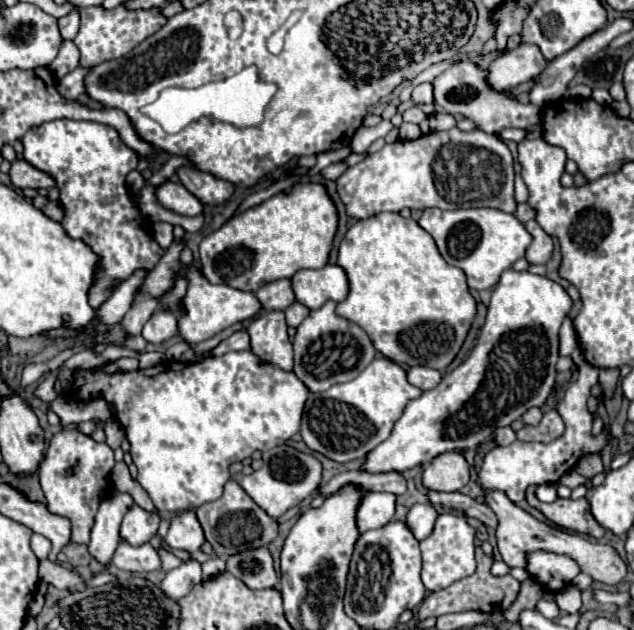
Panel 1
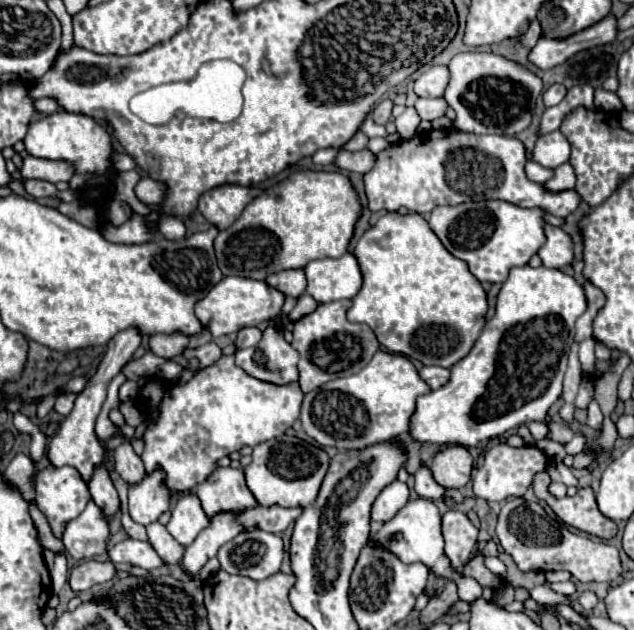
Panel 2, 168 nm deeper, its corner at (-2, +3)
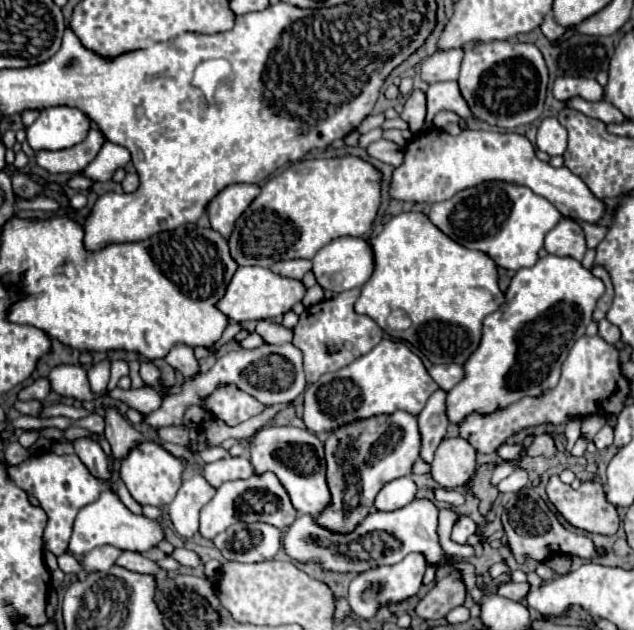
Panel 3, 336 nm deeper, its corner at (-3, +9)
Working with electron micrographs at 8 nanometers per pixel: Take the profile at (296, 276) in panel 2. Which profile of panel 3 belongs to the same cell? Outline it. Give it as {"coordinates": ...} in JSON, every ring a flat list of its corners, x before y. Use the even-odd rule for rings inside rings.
{"coordinates":[[290,259,290,261,278,261,270,267,274,273,284,275,284,277,292,277,292,279,302,279,310,269,312,269,312,261,308,259]]}

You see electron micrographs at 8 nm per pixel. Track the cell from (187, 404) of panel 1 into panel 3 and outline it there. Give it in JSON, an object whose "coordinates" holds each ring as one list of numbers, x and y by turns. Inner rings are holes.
{"coordinates":[[234,385,216,389,212,395,208,395,204,399,204,407,216,419,226,421,228,425,238,425,238,423,258,415,264,409,264,405,260,401,254,401,254,397,250,397,248,393,234,389]]}

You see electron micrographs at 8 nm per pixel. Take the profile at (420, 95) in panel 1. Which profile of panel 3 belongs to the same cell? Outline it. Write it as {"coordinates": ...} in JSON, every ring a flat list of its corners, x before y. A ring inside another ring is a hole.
{"coordinates":[[450,49,442,53,434,53,422,63,422,79,426,83,436,81,454,81,460,75,464,51,462,49]]}

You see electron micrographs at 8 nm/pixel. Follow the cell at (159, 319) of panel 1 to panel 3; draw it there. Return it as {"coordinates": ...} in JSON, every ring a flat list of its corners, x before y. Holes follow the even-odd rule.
{"coordinates":[[186,345,174,347,168,353,166,363,172,365,174,369,178,369,186,379,194,379,198,375,198,371,200,371,200,365,198,365,198,361,194,357,194,351,190,347,186,347]]}

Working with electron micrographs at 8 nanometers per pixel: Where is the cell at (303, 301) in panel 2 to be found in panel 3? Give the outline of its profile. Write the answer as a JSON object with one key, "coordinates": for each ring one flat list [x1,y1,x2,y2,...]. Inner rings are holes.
{"coordinates":[[314,285,314,287,308,289,308,293,306,293,306,297,302,299,302,303,304,303,304,307,310,307,310,305,320,303,322,299,324,299,324,289,322,289,320,285]]}

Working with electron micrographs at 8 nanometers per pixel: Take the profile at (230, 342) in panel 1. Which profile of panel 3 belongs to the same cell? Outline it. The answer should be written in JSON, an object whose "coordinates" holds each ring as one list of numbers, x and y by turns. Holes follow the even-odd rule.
{"coordinates":[[260,321,256,325,256,333,264,339,264,343,270,343,270,345,284,345,284,343,290,343,292,341,292,335,294,331,284,327,282,323,276,323,276,321]]}

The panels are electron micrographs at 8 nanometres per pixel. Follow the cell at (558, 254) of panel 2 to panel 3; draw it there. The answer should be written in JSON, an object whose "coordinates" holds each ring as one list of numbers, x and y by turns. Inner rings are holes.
{"coordinates":[[562,219,548,235,544,243,546,251,552,255,568,255,582,261,586,253,586,237,582,227,572,219]]}

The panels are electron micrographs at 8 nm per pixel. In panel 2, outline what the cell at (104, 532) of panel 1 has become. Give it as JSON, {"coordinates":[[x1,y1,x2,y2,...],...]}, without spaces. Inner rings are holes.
{"coordinates":[[103,465,97,467,97,471,93,473,93,479,89,481,89,493,95,501,95,505,103,511,107,521,111,521,113,515,121,509,119,495,117,495,117,491,113,487,113,481,109,479,109,473]]}

